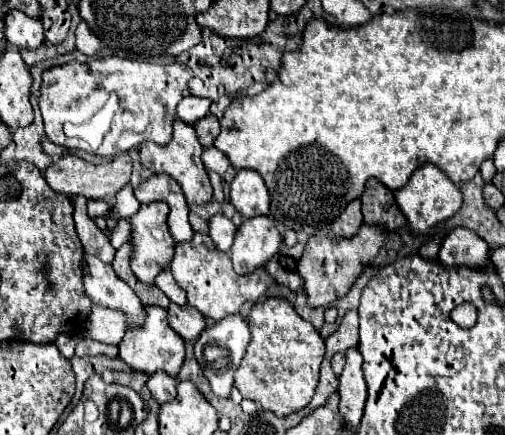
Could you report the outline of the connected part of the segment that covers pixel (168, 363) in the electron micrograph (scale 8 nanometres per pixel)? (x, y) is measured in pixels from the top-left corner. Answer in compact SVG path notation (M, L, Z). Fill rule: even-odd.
M143 306L143 310L145 310L145 322L141 326L131 326L127 330L127 334L123 336L123 340L119 344L119 358L123 362L127 362L133 370L145 372L149 376L157 370L165 370L169 376L177 378L179 368L185 358L183 338L175 330L169 328L167 310L163 310L159 306Z

